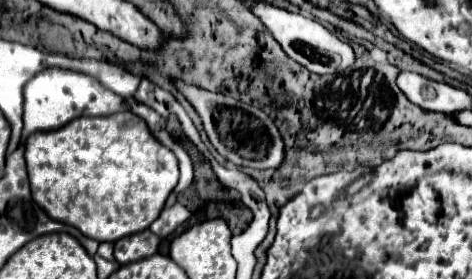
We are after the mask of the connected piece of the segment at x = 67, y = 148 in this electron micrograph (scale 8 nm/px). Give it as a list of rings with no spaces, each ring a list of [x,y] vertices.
[[[131,111],[113,113],[109,117],[79,117],[57,131],[33,133],[25,143],[25,161],[33,199],[51,219],[73,225],[95,241],[109,243],[149,227],[159,217],[169,193],[179,181],[175,153],[161,145],[147,123]]]

